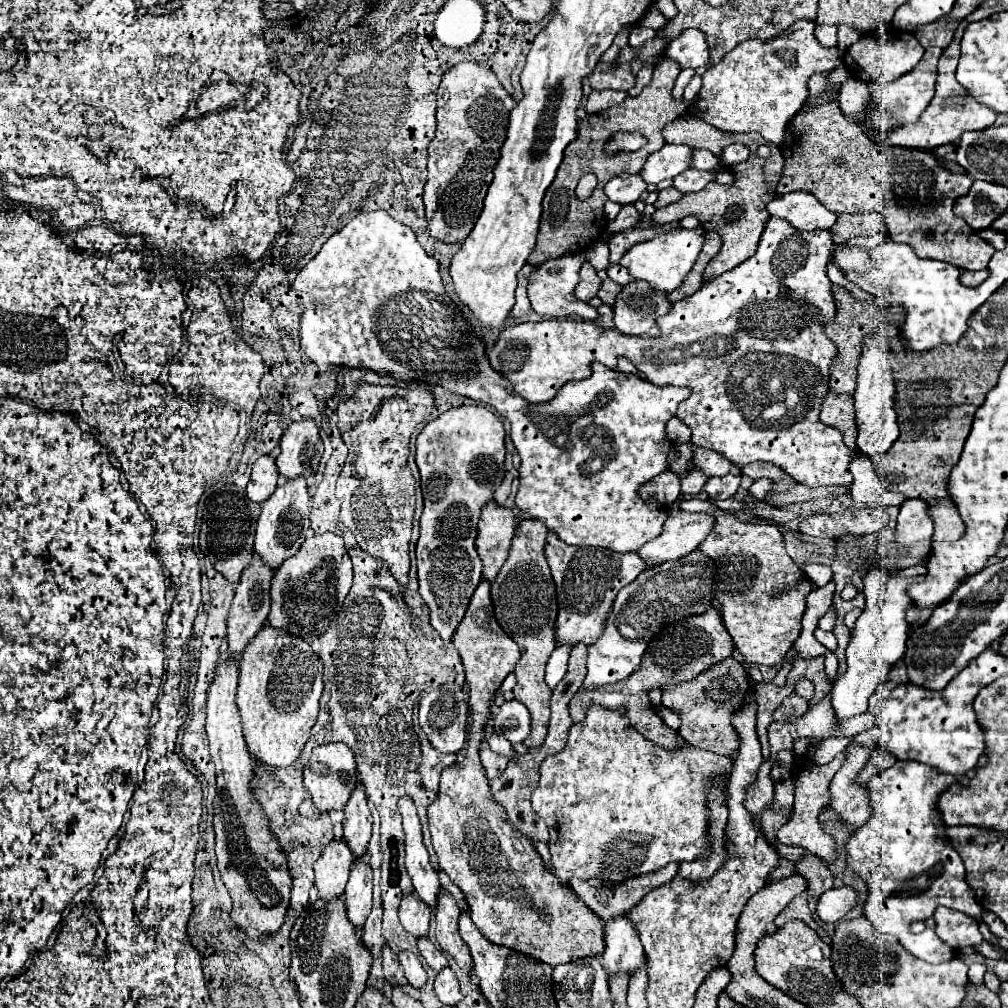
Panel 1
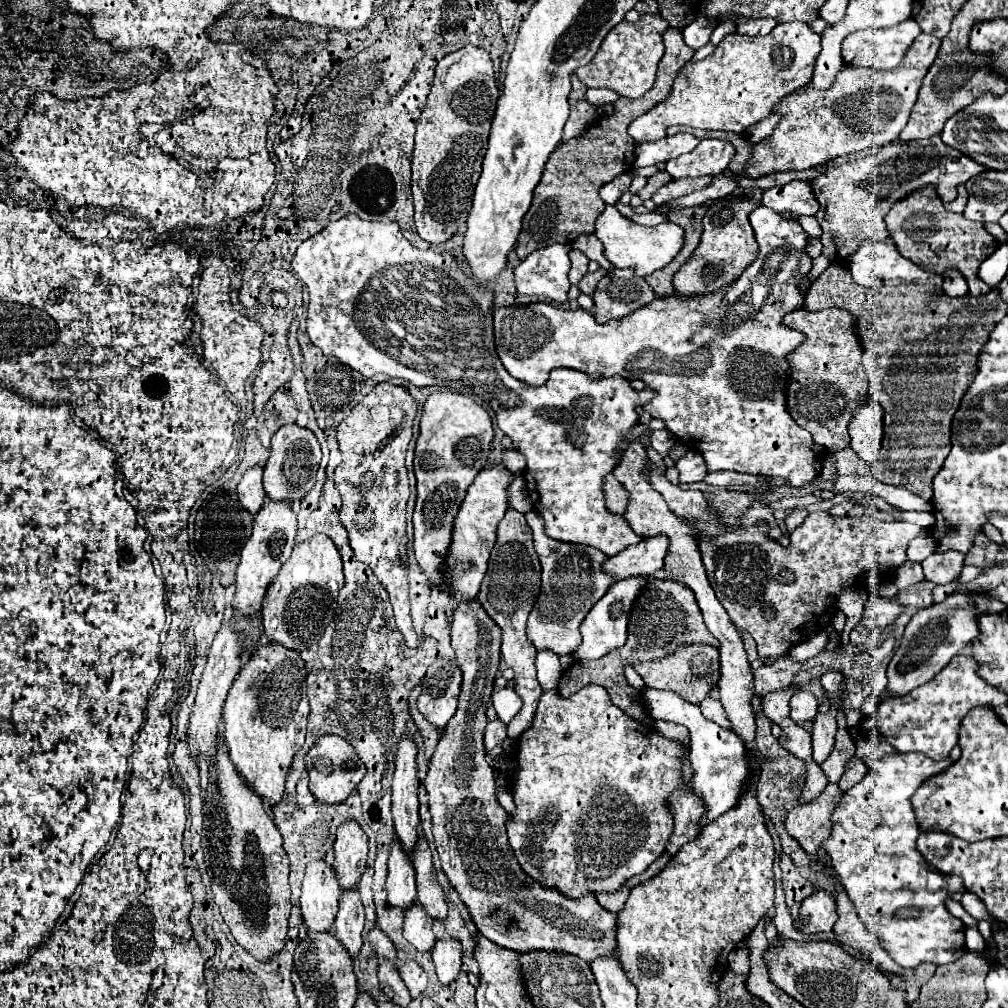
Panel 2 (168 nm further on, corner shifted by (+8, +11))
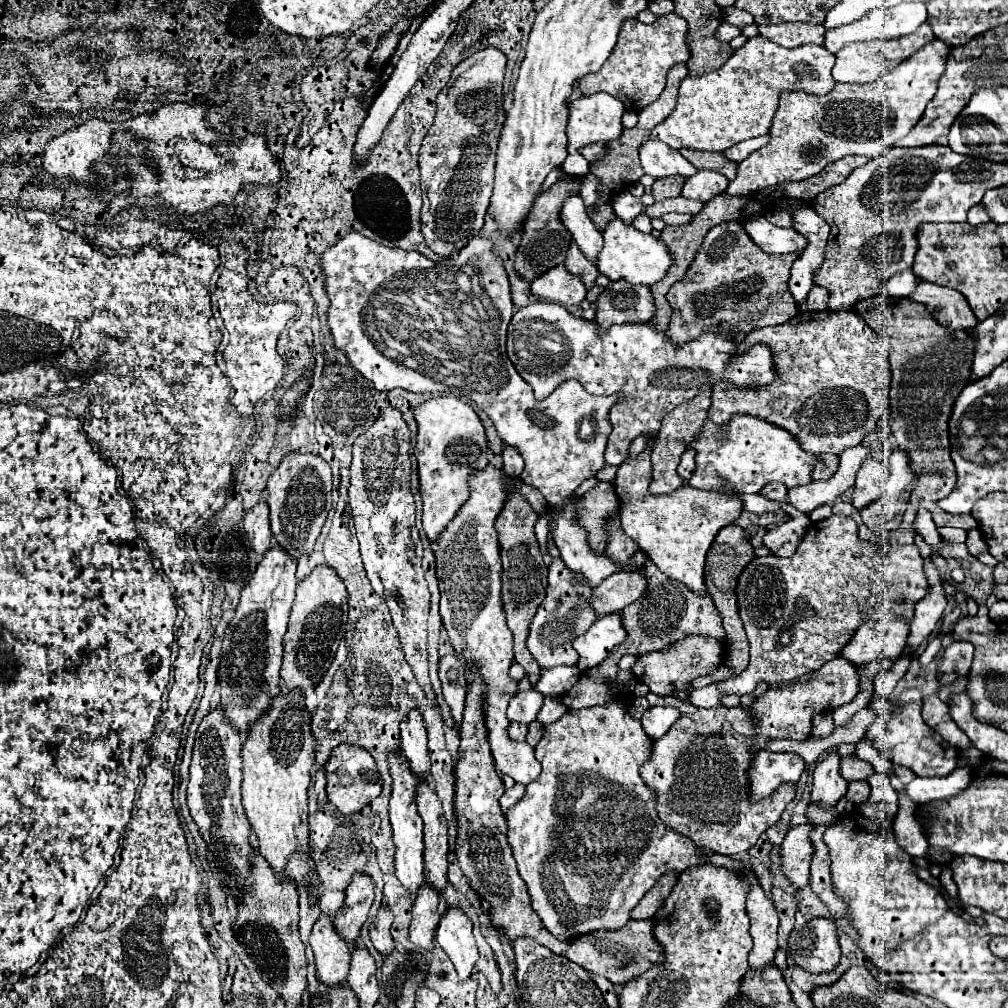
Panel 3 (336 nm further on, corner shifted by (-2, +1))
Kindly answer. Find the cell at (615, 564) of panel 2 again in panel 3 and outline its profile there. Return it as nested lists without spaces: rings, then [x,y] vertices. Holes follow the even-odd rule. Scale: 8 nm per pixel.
[[[616,572],[602,580],[592,592],[592,606],[600,614],[612,614],[612,610],[622,610],[632,604],[646,590],[648,578],[644,572]]]

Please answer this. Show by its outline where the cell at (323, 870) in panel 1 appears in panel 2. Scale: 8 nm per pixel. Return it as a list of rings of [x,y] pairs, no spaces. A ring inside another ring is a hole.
[[[324,860],[310,862],[302,882],[302,920],[310,932],[332,932],[338,912],[338,880]]]

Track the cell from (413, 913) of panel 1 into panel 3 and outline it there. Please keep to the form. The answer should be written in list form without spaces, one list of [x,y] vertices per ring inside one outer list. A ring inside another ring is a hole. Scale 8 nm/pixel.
[[[392,752],[390,754],[390,772],[392,772],[392,798],[390,798],[390,822],[392,822],[392,834],[394,834],[394,862],[396,862],[396,876],[400,884],[408,890],[408,894],[416,896],[420,886],[424,886],[424,866],[422,866],[422,818],[416,810],[416,778],[408,770],[408,762],[402,754]]]

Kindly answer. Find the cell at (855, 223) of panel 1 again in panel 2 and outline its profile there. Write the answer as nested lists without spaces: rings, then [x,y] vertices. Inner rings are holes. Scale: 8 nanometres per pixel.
[[[930,136],[926,140],[894,140],[882,148],[876,148],[872,154],[844,162],[840,166],[828,168],[824,174],[810,182],[814,196],[820,204],[818,214],[814,216],[822,226],[822,254],[830,264],[844,264],[864,240],[886,242],[890,238],[886,230],[884,216],[898,200],[910,196],[910,192],[932,186],[936,196],[946,204],[952,202],[958,194],[958,184],[986,172],[982,164],[974,164],[962,152],[946,148],[940,136]]]

